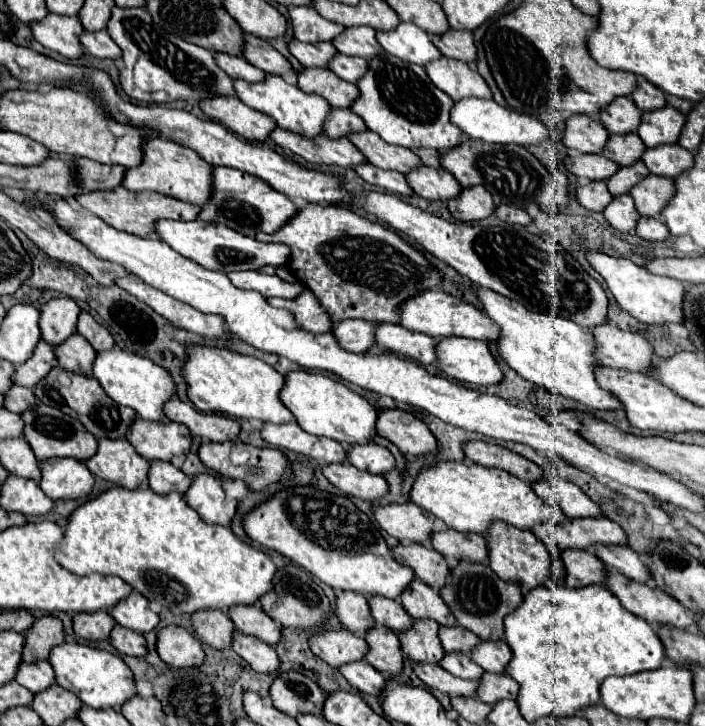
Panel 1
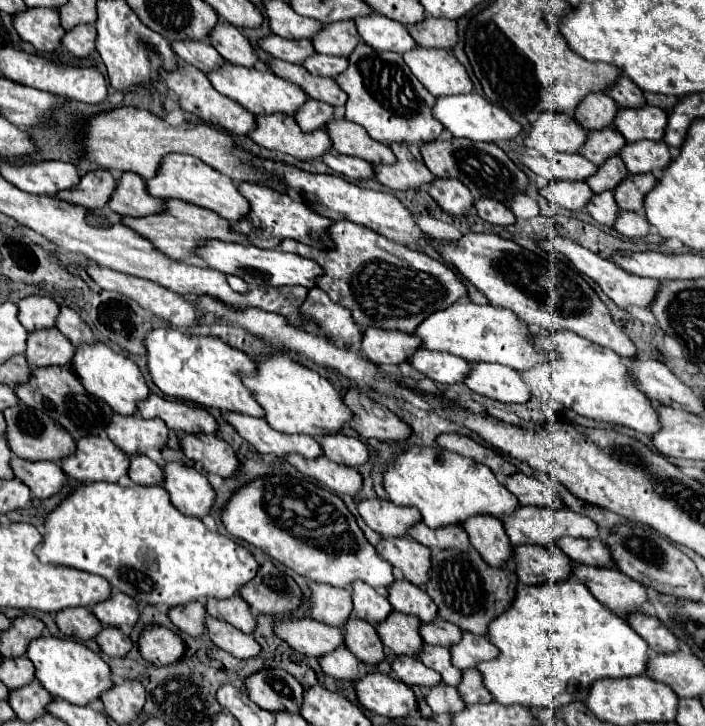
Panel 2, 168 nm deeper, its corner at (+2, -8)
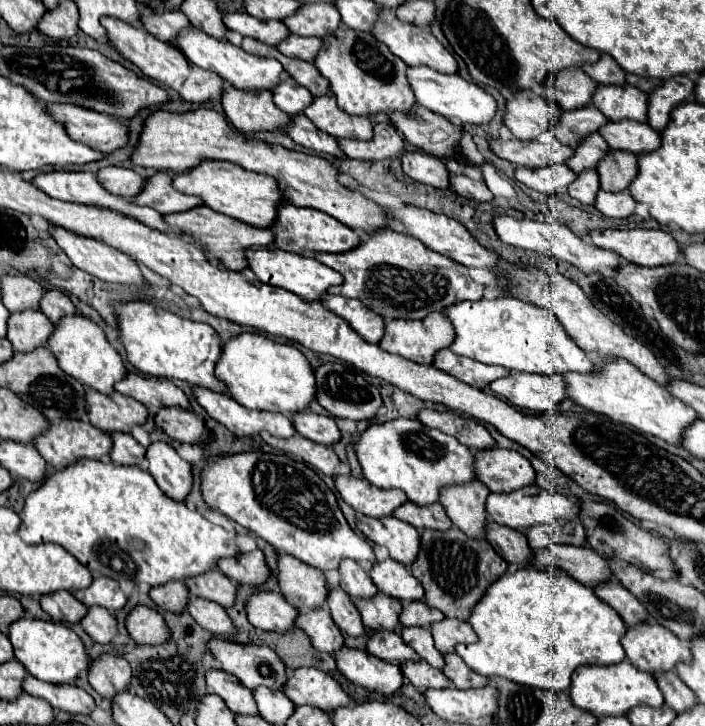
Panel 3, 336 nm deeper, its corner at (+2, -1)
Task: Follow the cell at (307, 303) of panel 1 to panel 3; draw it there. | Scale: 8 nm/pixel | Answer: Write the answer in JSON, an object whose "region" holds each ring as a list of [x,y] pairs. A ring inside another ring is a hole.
{"region":[[[330,294],[324,298],[324,306],[330,308],[336,316],[342,316],[368,342],[382,340],[382,334],[386,330],[386,320],[374,314],[370,308],[366,308],[360,300]]]}

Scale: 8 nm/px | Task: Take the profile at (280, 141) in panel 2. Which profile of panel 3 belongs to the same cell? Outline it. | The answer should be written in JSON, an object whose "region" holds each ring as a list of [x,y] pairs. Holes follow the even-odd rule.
{"region":[[[224,84],[222,108],[232,126],[246,134],[258,130],[284,130],[290,122],[288,114],[278,110],[268,90],[246,94],[246,90],[234,90],[234,86]]]}

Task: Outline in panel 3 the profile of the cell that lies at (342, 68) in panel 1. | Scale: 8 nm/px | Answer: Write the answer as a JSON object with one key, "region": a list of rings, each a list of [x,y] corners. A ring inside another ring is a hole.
{"region":[[[290,34],[290,38],[284,38],[282,42],[278,42],[278,50],[284,56],[306,60],[306,62],[314,60],[320,46],[322,46],[320,38],[302,38],[302,36],[294,36],[294,34]]]}

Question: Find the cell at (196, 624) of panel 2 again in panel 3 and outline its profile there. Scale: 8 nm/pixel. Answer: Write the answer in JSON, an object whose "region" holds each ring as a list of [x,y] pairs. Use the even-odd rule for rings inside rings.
{"region":[[[166,582],[166,586],[150,588],[150,598],[164,610],[182,612],[188,602],[188,590],[184,582]]]}

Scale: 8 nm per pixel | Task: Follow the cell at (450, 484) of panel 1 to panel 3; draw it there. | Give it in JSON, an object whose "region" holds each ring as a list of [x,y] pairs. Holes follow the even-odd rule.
{"region":[[[414,418],[370,424],[354,444],[364,478],[378,488],[404,490],[408,500],[424,506],[438,502],[440,488],[474,480],[474,454],[454,436],[426,428]]]}

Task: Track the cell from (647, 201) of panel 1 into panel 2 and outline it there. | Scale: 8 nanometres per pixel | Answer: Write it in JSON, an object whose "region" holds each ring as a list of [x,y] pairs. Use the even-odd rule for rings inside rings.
{"region":[[[652,173],[628,175],[616,189],[614,197],[620,209],[644,213],[644,197],[654,189],[656,177]]]}

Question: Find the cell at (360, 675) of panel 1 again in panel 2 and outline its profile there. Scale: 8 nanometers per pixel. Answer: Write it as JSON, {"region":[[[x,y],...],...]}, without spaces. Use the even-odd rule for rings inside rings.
{"region":[[[342,645],[338,647],[336,651],[324,655],[320,661],[320,667],[326,675],[334,677],[334,679],[340,679],[340,681],[350,681],[350,683],[356,683],[360,677],[362,677],[362,671],[360,671],[360,661]]]}

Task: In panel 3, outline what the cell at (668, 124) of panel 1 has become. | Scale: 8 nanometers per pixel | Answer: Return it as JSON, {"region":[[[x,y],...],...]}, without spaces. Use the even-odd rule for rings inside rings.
{"region":[[[598,84],[598,94],[594,94],[594,106],[608,120],[646,122],[648,96],[630,84],[622,84],[622,86]]]}

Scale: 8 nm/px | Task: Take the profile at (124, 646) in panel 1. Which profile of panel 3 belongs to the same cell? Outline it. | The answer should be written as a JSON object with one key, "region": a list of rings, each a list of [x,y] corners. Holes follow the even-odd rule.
{"region":[[[90,606],[86,616],[80,620],[80,626],[100,644],[112,642],[112,636],[116,634],[116,618],[102,606]]]}

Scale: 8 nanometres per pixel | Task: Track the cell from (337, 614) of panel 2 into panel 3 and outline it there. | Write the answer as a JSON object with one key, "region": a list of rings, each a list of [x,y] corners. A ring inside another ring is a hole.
{"region":[[[278,554],[278,586],[282,596],[302,610],[320,608],[326,600],[326,578],[318,568],[312,568],[290,554]]]}

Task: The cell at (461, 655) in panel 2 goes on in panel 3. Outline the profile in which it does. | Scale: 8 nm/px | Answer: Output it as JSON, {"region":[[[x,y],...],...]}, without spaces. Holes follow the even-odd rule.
{"region":[[[444,618],[442,622],[436,622],[434,626],[430,626],[430,632],[434,634],[434,646],[442,652],[442,654],[448,654],[448,652],[454,652],[454,646],[456,644],[470,644],[470,642],[476,642],[476,634],[472,630],[472,626],[464,620],[458,620],[458,618]]]}

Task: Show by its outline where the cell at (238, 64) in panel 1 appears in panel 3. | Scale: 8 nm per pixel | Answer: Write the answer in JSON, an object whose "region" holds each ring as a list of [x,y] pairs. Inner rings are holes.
{"region":[[[142,6],[140,10],[140,22],[146,28],[146,32],[170,44],[174,44],[176,34],[182,28],[190,26],[188,18],[180,10],[166,10],[166,14],[154,14],[154,10],[146,10],[146,6]]]}

